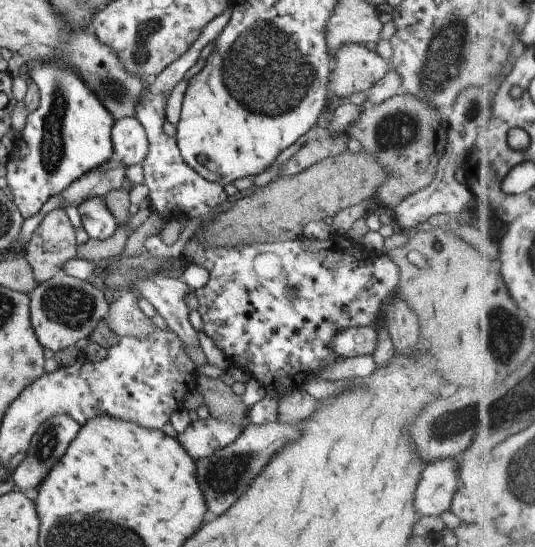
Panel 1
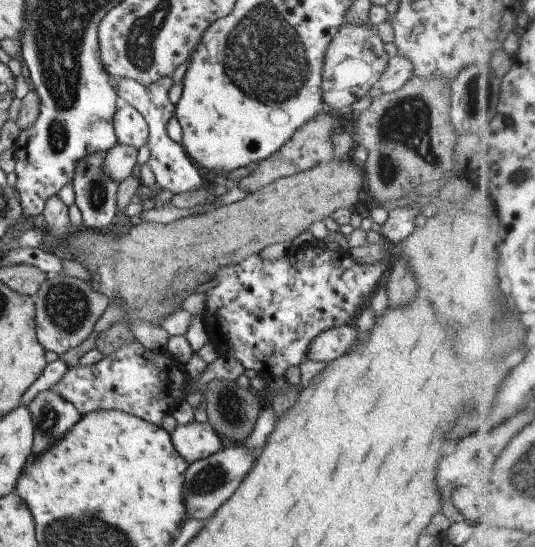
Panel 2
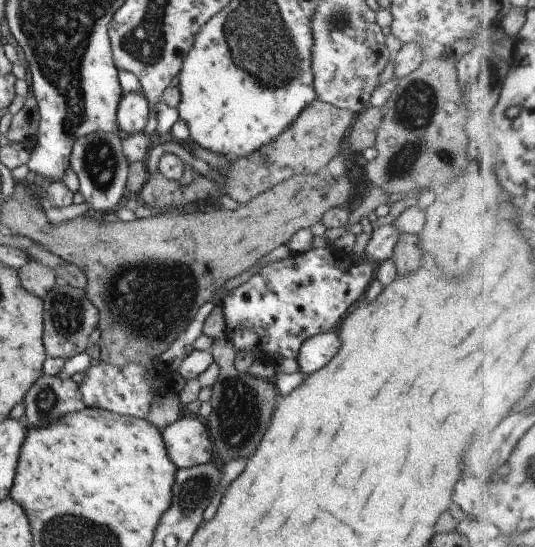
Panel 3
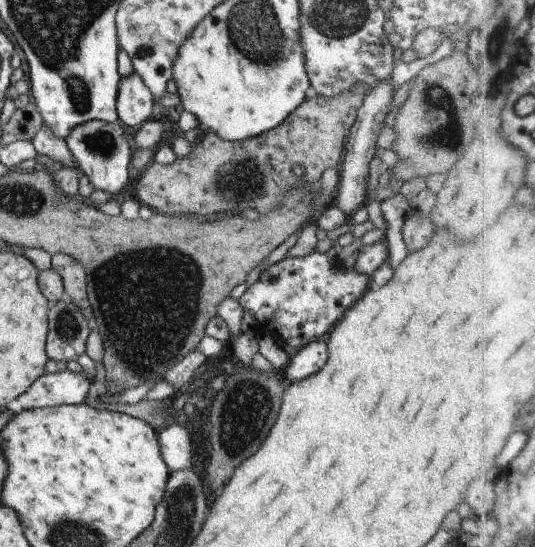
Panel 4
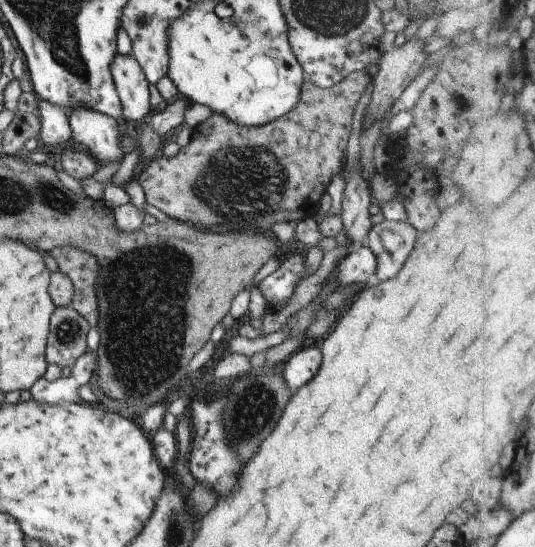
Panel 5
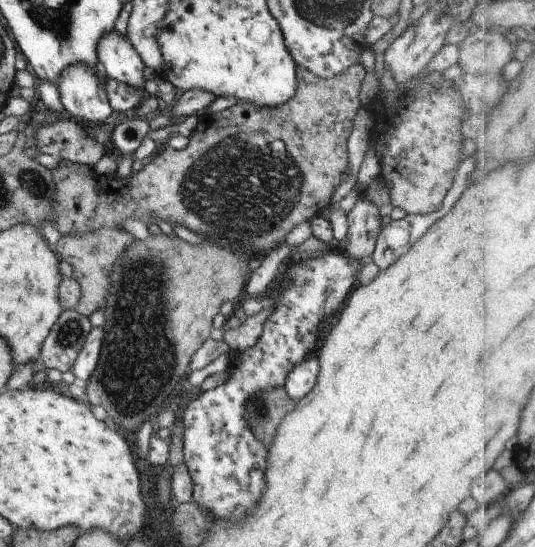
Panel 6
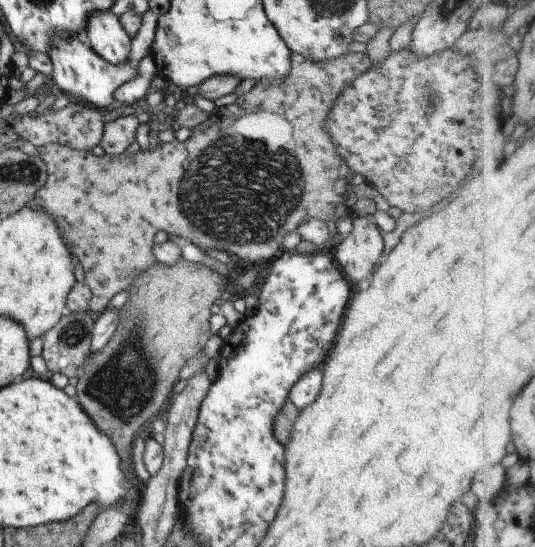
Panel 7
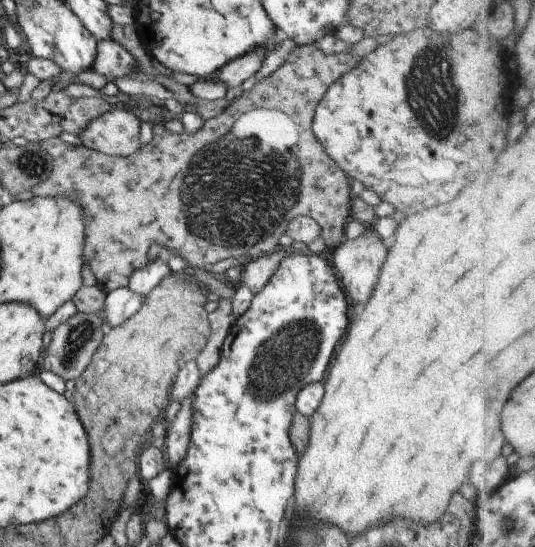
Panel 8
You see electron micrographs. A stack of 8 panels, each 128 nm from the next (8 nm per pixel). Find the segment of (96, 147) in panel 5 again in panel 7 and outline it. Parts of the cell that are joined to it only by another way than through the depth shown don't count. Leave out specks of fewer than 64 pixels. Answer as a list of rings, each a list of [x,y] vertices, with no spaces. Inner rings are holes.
[[[148,10],[142,16],[142,22],[138,34],[134,36],[131,42],[132,49],[128,62],[126,64],[110,64],[104,58],[100,58],[97,52],[86,42],[86,38],[81,36],[68,36],[68,34],[58,34],[52,42],[52,48],[48,52],[53,64],[53,79],[55,82],[55,91],[66,94],[73,101],[84,102],[94,108],[110,110],[110,105],[114,102],[114,92],[116,88],[122,86],[125,82],[134,80],[140,72],[140,62],[149,58],[151,53],[151,44],[155,34],[157,16]]]

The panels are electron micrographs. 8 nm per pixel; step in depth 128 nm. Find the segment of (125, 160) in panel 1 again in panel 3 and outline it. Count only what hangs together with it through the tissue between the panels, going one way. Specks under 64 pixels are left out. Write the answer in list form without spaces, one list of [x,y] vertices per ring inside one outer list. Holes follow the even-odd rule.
[[[128,92],[121,96],[117,106],[119,130],[126,134],[138,134],[145,131],[149,119],[149,102],[146,95]]]

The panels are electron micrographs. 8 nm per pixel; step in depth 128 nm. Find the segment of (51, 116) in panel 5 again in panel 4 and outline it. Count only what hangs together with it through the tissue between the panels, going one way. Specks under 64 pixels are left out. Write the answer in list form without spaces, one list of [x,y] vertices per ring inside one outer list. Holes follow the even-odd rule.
[[[43,124],[42,128],[40,128],[36,136],[31,140],[31,143],[36,148],[40,159],[47,156],[56,162],[60,162],[64,167],[74,168],[74,166],[77,166],[66,140],[54,136],[52,130],[46,124]]]

